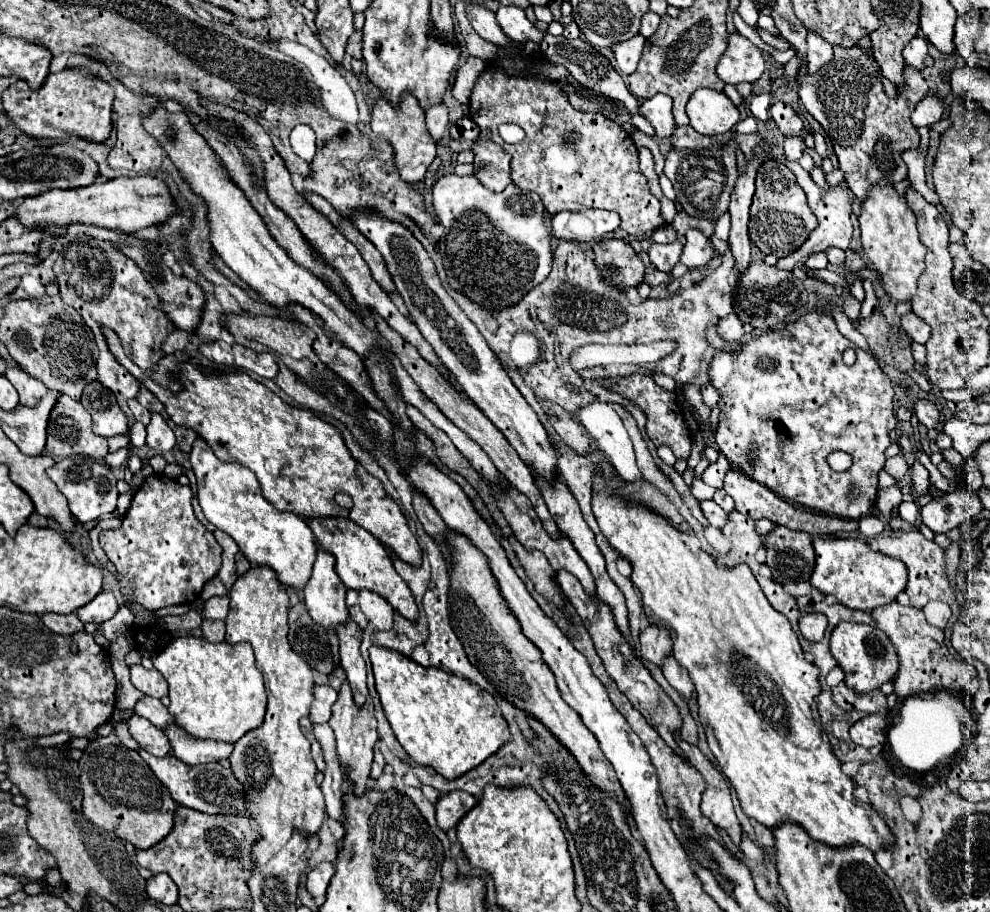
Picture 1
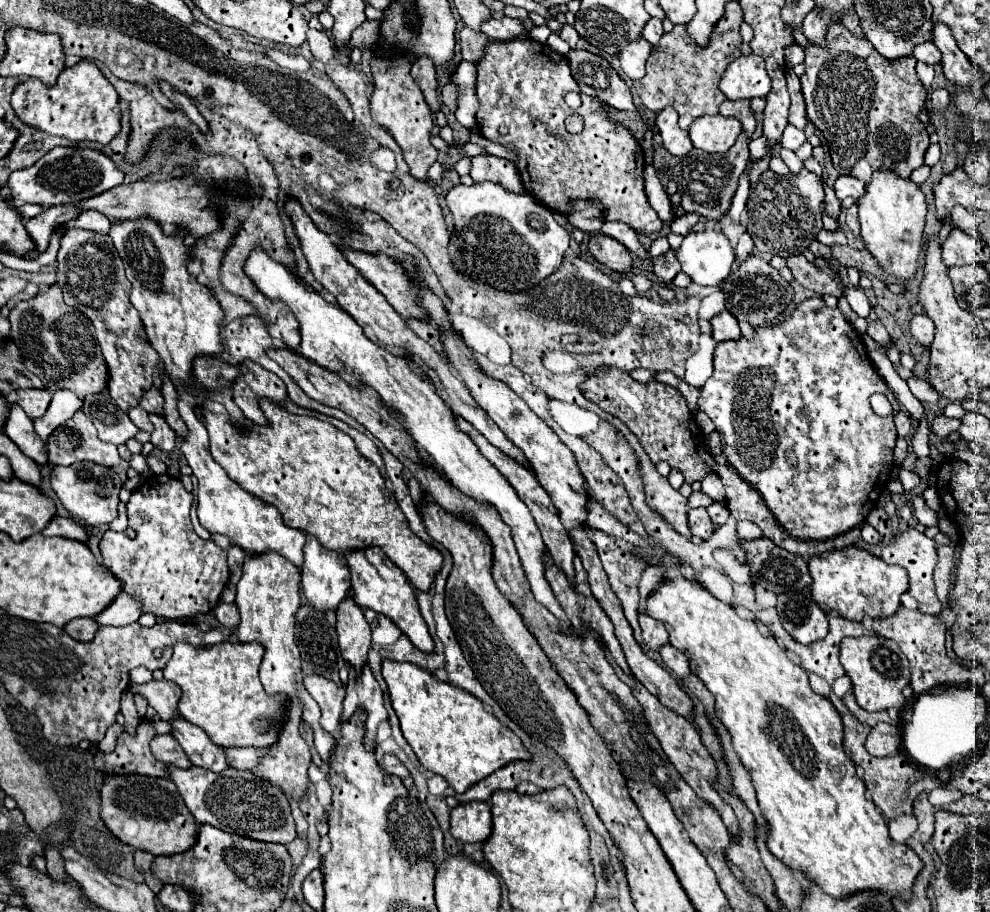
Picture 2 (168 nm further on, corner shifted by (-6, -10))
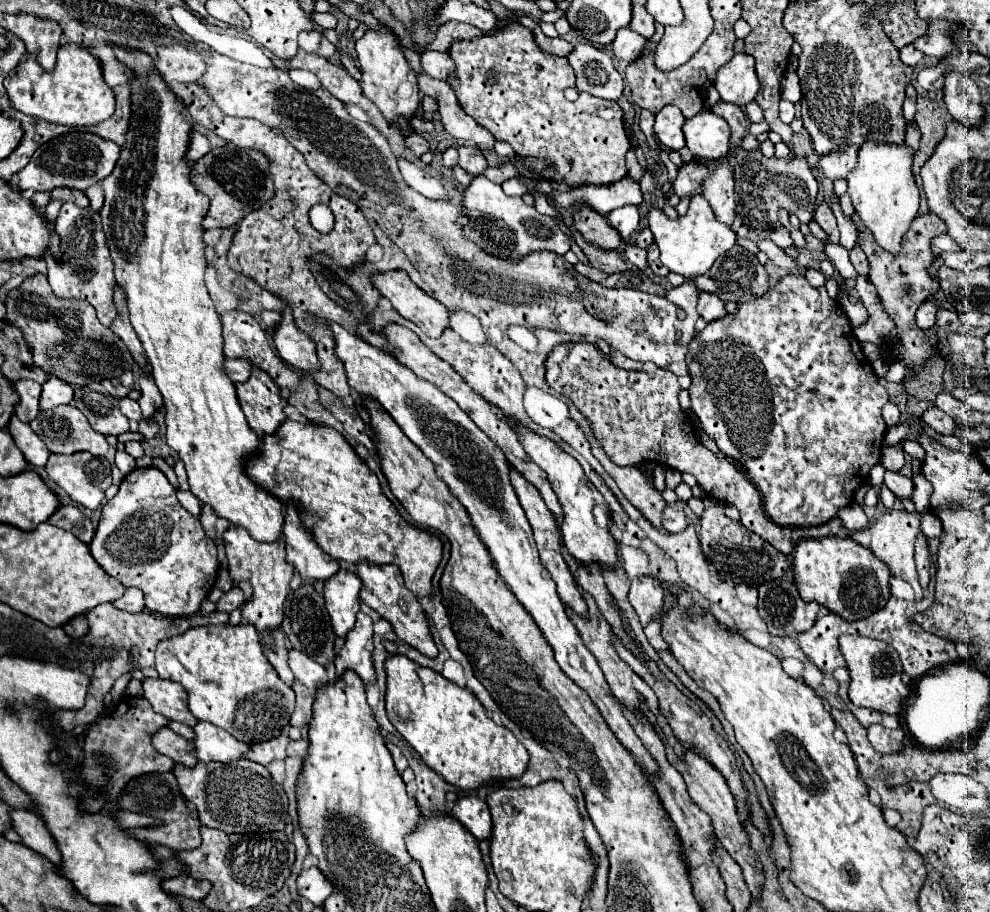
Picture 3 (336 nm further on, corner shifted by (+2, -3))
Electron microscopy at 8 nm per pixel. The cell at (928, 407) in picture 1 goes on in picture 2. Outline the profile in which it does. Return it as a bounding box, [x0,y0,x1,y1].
[930,416,962,438]

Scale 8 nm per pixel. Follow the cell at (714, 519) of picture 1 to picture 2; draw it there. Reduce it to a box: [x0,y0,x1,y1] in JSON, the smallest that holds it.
[688,508,716,540]

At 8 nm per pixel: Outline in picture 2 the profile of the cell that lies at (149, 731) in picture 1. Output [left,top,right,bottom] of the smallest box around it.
[152,734,192,768]

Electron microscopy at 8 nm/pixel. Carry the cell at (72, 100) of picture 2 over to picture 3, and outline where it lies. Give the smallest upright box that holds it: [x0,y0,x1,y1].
[4,43,114,125]

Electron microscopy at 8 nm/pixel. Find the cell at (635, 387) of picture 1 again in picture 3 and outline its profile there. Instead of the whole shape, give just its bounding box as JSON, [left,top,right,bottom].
[546,341,842,555]

